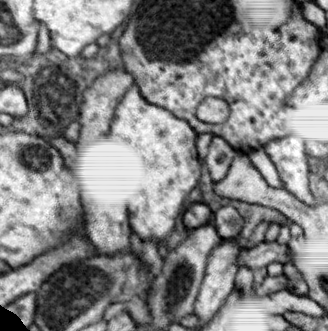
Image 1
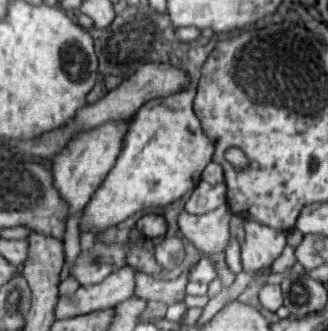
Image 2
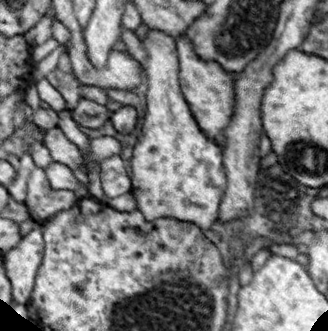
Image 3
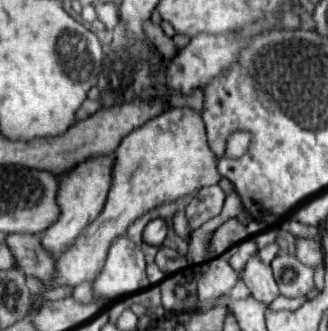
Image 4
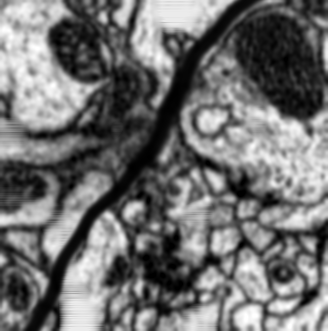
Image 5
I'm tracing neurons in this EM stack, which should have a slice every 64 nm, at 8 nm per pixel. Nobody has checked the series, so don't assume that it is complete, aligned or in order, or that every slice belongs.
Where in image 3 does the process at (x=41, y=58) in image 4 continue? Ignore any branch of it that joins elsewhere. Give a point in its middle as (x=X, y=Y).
(x=325, y=122)

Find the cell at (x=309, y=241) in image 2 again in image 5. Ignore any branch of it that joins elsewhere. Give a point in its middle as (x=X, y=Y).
(x=309, y=265)

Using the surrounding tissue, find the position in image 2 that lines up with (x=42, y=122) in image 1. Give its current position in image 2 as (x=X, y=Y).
(x=107, y=49)

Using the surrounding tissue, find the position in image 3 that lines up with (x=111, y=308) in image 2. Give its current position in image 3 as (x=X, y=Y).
(x=82, y=38)

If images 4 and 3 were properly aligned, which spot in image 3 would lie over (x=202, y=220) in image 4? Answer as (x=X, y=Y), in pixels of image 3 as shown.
(x=103, y=164)

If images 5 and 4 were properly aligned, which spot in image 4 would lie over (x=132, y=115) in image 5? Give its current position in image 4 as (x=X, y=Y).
(x=122, y=112)

